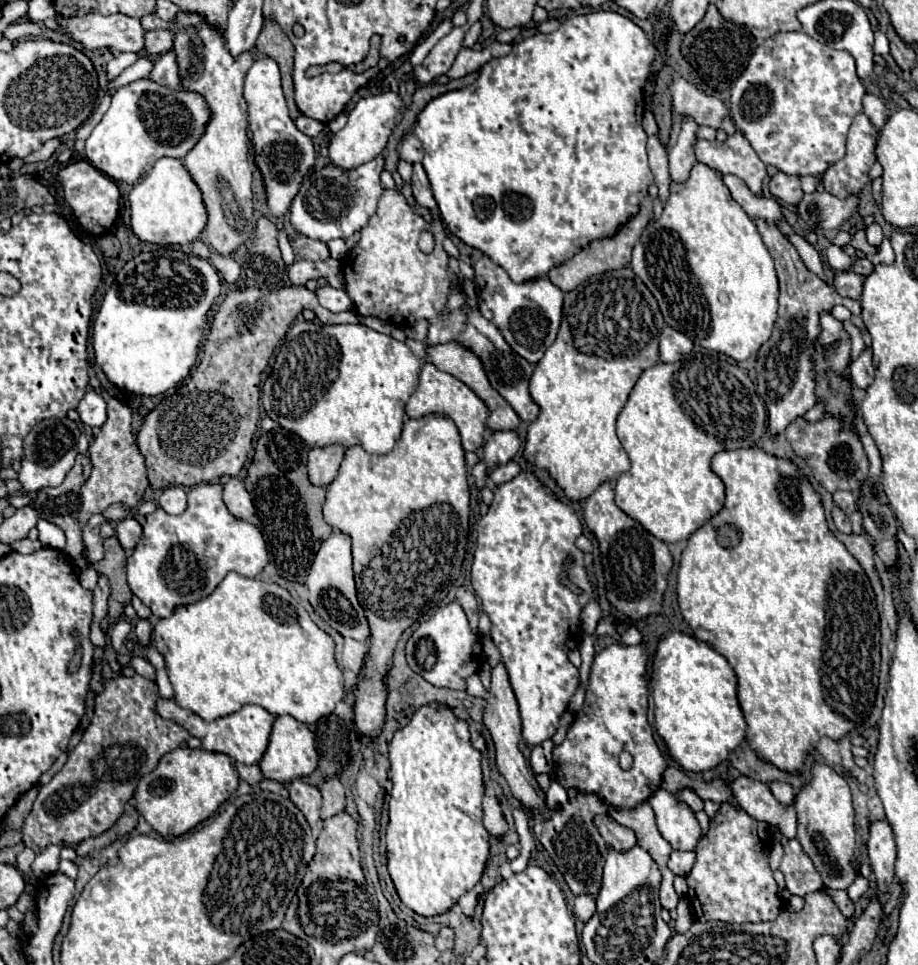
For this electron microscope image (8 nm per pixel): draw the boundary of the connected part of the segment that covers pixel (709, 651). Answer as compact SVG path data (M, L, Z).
M670 633L658 643L652 661L654 727L684 771L708 771L728 759L746 733L736 699L736 675L728 661L708 643L686 633Z

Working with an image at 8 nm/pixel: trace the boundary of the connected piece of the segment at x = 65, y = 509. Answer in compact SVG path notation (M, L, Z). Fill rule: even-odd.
M78 455L76 457L76 465L68 471L68 475L64 477L64 483L60 487L54 487L54 489L40 489L36 493L36 499L34 499L34 509L38 511L38 515L54 525L58 525L64 535L66 535L66 549L64 553L70 557L70 559L76 559L82 555L84 551L84 543L82 543L82 529L78 525L78 511L80 511L80 487L84 485L84 481L90 477L90 469L92 469L92 463L88 459L88 455Z

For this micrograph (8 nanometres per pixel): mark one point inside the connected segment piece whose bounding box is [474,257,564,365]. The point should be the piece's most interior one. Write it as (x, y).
(528, 315)

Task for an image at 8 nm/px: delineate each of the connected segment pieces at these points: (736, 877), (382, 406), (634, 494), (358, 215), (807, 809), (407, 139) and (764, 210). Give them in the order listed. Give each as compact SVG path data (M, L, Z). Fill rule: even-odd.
M722 803L720 809L710 817L710 829L700 839L696 853L696 863L692 871L686 875L688 895L694 907L694 915L698 921L724 921L724 923L758 923L758 921L774 921L782 909L784 899L778 897L778 885L772 877L772 869L768 867L768 825L750 817L742 807L736 809L730 803Z
M300 321L300 323L294 323L290 327L290 331L286 333L286 337L284 337L284 341L276 353L272 371L270 371L264 387L262 387L262 405L264 405L264 409L272 421L276 421L280 427L286 427L286 431L294 431L296 435L300 435L308 447L330 447L330 445L338 443L344 449L348 449L352 445L360 445L368 453L388 453L402 433L404 405L418 385L420 367L422 367L422 363L412 355L412 351L406 347L406 343L400 343L400 341L392 339L390 335L382 335L374 329L368 329L366 325L322 325L318 321L314 321L314 323L312 321Z
M694 351L682 361L658 363L646 369L636 381L616 423L618 439L632 461L632 467L616 479L616 505L664 543L688 539L700 525L716 515L724 503L724 483L710 469L710 459L724 449L716 435L728 435L728 439L748 439L748 445L752 447L764 433L764 421L766 409L758 399L748 373L724 359L718 359L716 353Z
M378 155L376 159L352 169L344 171L332 165L326 165L312 173L302 185L298 195L292 201L290 207L290 225L296 233L306 235L316 241L332 241L332 239L346 239L352 233L360 231L368 219L376 211L378 197L382 195L382 185L380 185L380 173L382 173L384 157Z
M814 763L810 781L796 793L794 809L798 813L798 841L814 861L822 881L830 889L848 889L856 879L850 867L854 859L854 809L848 783L828 765Z
M404 135L402 139L402 145L400 145L400 159L408 161L408 163L416 163L416 161L422 161L424 153L422 153L422 143L412 135Z
M724 175L722 177L724 185L728 187L732 199L750 215L750 217L762 217L770 223L776 223L782 217L782 207L774 201L774 199L766 199L766 197L756 197L746 183L742 183L742 179L738 179L736 175Z

